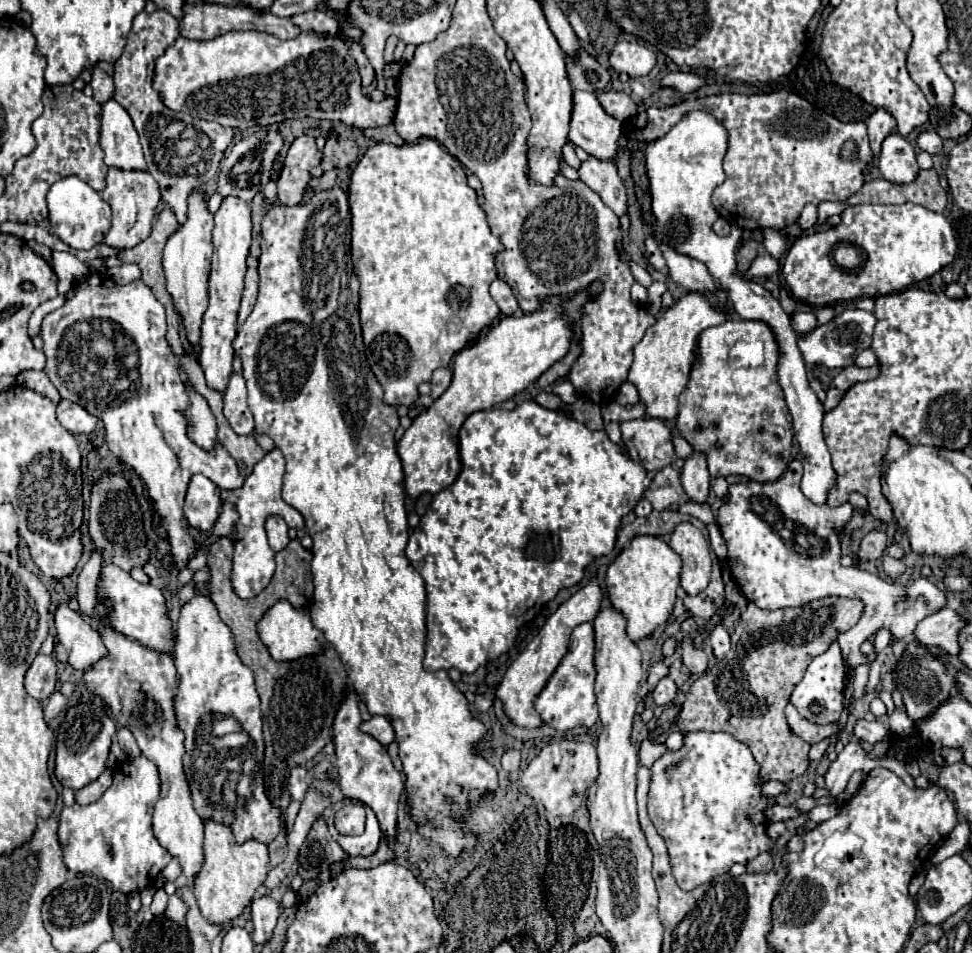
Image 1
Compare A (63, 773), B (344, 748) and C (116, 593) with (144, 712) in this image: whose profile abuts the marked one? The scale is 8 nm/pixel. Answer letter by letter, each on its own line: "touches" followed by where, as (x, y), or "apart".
A: touches (110, 715)
B: apart
C: touches (132, 638)

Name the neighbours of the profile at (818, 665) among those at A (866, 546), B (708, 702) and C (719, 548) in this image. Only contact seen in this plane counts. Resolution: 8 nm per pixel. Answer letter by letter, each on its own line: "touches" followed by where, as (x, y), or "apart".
A: apart
B: touches (807, 666)
C: apart

